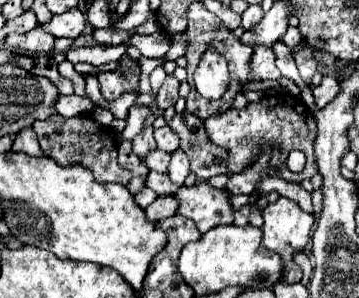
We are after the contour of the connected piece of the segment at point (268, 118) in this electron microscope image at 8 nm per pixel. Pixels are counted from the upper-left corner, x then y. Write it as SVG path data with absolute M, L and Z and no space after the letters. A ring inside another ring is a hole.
M276 93L276 95L266 95L262 101L248 103L244 109L228 109L224 113L212 115L204 121L206 135L208 139L228 151L228 171L236 173L250 163L250 157L254 155L256 145L270 145L274 143L274 155L270 159L270 175L280 177L286 181L300 183L304 179L310 179L312 175L318 173L314 167L314 155L312 155L312 141L316 135L316 119L312 111L306 111L306 105L298 97L290 97L288 93ZM292 149L300 149L306 155L306 169L302 173L292 173L286 167L286 157Z

